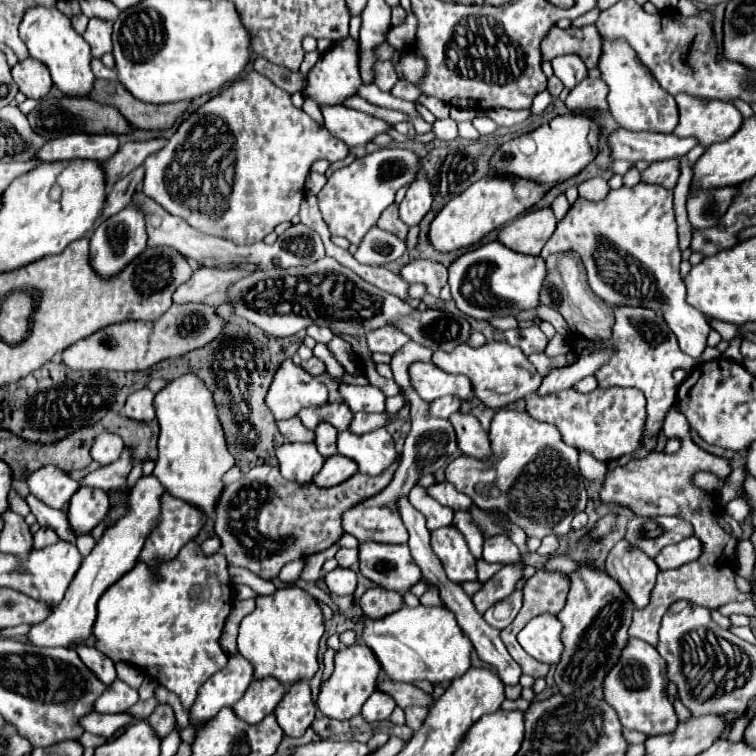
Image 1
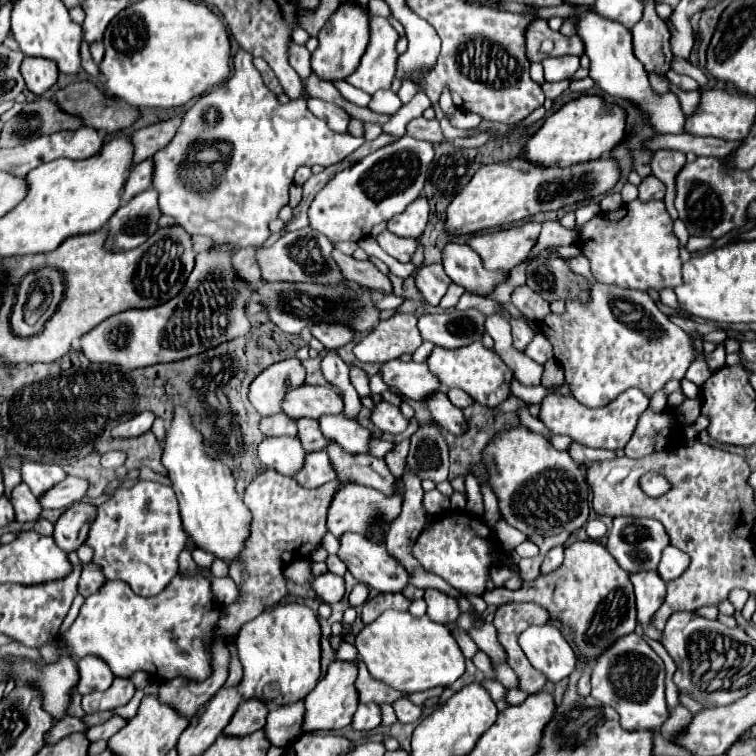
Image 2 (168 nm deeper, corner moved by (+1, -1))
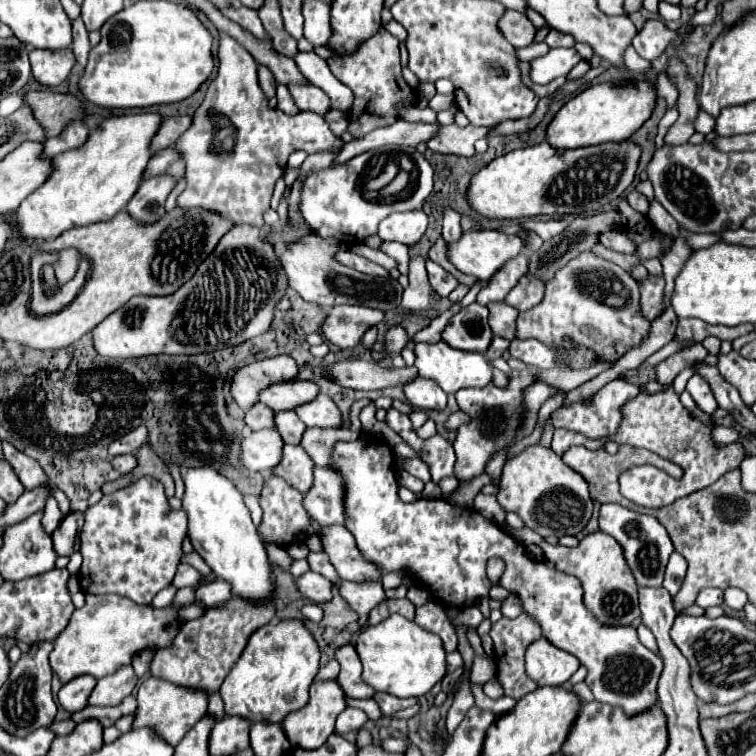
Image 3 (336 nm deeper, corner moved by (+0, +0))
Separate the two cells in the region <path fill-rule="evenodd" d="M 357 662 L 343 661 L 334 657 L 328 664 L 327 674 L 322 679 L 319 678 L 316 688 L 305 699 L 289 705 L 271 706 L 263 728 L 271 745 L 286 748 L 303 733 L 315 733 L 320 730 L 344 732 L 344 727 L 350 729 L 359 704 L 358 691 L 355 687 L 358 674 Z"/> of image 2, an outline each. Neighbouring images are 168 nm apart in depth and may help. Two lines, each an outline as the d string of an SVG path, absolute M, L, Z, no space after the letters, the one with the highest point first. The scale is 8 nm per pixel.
M334 657L328 664L327 674L319 678L316 688L303 699L305 703L304 733L315 733L315 731L339 730L344 732L344 727L350 729L352 718L359 704L358 691L355 682L358 674L358 661L343 661Z
M298 700L289 705L271 706L269 708L266 725L263 728L271 745L286 748L288 745L296 741L298 737L301 737L304 733L304 714L305 703L303 700Z

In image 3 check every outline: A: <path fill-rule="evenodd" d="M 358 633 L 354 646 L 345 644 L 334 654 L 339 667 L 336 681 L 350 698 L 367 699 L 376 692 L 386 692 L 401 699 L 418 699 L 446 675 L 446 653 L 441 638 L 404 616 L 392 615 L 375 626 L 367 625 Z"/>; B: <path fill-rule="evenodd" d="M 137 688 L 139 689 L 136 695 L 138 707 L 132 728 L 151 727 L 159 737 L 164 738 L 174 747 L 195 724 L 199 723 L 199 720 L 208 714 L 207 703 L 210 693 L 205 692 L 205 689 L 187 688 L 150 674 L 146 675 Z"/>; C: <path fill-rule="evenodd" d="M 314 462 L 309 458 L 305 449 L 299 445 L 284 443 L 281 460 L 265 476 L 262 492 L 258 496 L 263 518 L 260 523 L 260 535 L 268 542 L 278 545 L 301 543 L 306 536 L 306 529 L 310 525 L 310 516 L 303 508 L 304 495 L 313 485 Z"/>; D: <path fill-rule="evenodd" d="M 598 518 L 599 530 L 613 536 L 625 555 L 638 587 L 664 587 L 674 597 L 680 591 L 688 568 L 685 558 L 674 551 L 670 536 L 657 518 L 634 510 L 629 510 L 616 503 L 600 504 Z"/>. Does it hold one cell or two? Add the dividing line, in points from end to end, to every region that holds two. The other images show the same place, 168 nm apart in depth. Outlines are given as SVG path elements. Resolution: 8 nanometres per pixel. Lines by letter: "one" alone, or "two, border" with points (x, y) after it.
A: two, border (354, 646), (361, 665), (360, 677), (376, 691)
B: one
C: two, border (267, 476), (278, 476), (304, 494)
D: two, border (674, 551), (667, 558), (662, 586)

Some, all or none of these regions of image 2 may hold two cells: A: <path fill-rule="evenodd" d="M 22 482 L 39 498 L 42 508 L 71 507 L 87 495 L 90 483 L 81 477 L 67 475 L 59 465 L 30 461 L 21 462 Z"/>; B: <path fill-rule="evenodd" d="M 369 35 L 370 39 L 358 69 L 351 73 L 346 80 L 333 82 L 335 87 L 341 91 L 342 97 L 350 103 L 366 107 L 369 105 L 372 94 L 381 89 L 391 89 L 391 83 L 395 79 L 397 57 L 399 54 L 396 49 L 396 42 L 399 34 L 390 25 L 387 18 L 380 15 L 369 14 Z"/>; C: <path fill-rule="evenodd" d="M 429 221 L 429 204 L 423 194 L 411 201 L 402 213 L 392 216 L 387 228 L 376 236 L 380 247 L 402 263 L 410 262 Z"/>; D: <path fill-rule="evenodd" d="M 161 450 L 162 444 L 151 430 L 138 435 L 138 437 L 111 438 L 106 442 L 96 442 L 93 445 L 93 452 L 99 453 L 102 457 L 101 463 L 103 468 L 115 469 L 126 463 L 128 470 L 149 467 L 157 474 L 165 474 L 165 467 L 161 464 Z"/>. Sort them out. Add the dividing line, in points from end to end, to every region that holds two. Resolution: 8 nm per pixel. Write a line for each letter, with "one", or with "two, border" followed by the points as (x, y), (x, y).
A: two, border (67, 476), (52, 488), (38, 497)
B: two, border (345, 80), (358, 88), (371, 94)
C: two, border (387, 227), (400, 236), (411, 236), (418, 240)
D: two, border (101, 456), (108, 450), (118, 449), (126, 455), (125, 462)

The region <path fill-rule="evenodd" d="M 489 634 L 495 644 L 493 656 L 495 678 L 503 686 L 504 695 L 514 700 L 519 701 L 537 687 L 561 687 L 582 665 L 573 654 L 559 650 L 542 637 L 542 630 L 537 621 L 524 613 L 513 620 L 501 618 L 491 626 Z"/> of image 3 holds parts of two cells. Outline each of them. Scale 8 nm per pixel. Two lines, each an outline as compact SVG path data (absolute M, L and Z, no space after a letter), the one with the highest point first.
M524 613L520 614L517 618L501 618L498 622L495 622L491 626L491 632L489 632L494 647L494 667L496 667L495 678L499 680L499 684L503 686L503 692L505 696L511 697L514 700L523 698L533 692L538 686L531 680L526 672L525 654L527 648L536 643L542 637L542 630L537 621L533 620L531 616Z
M545 637L527 648L524 659L526 672L538 687L561 687L582 665L573 654L559 650Z

